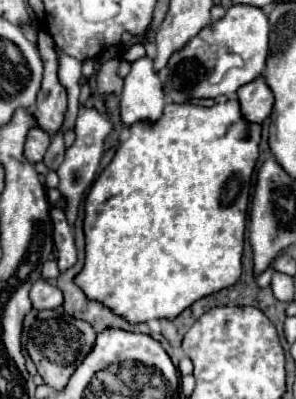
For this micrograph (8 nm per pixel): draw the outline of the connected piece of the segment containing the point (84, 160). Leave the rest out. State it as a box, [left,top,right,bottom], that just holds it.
[56,106,112,228]

